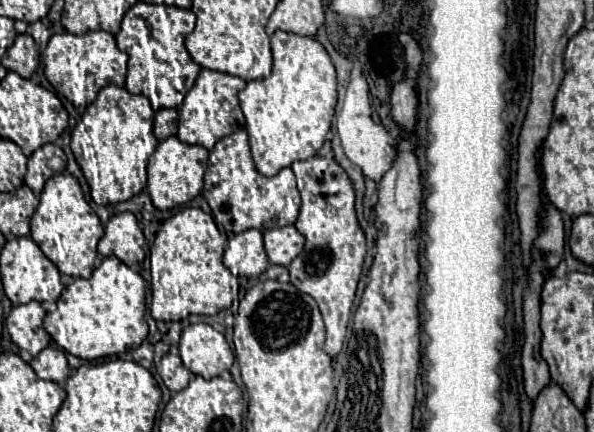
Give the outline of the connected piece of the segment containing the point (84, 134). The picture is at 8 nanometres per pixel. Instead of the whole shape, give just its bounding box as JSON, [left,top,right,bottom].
[70,85,158,205]

